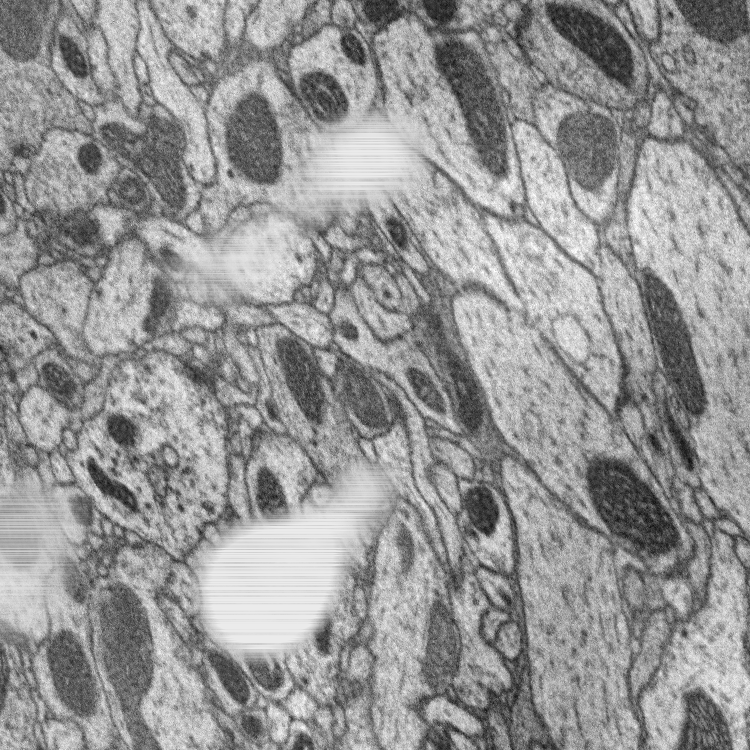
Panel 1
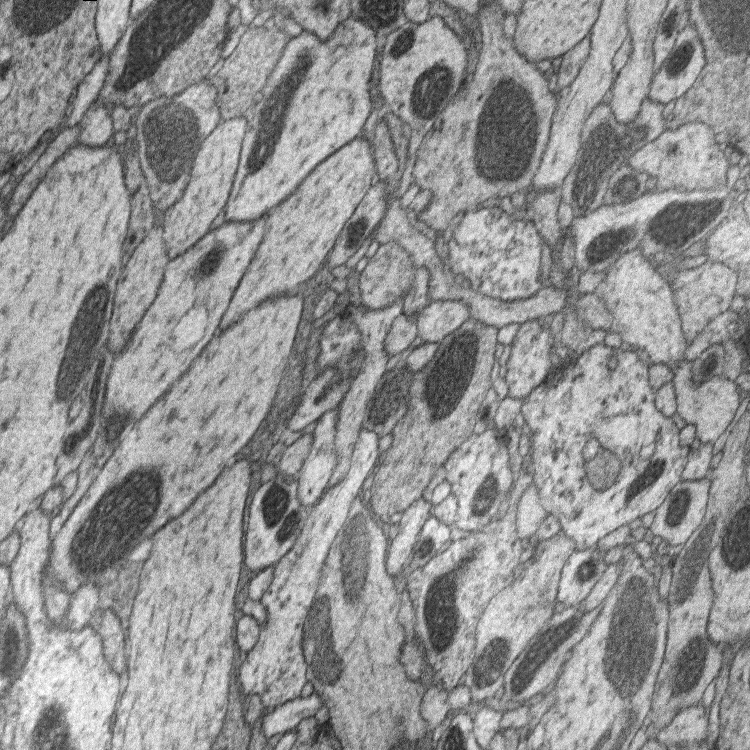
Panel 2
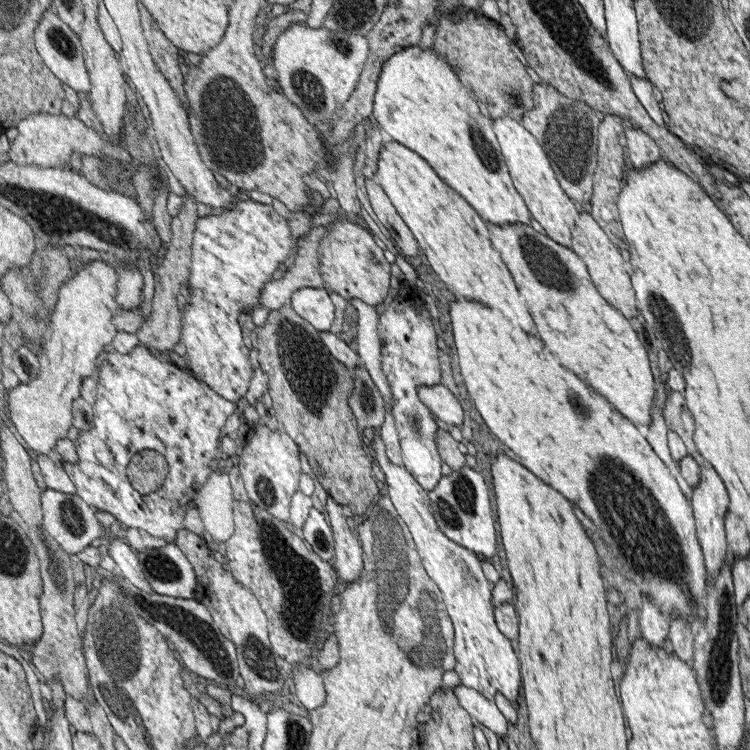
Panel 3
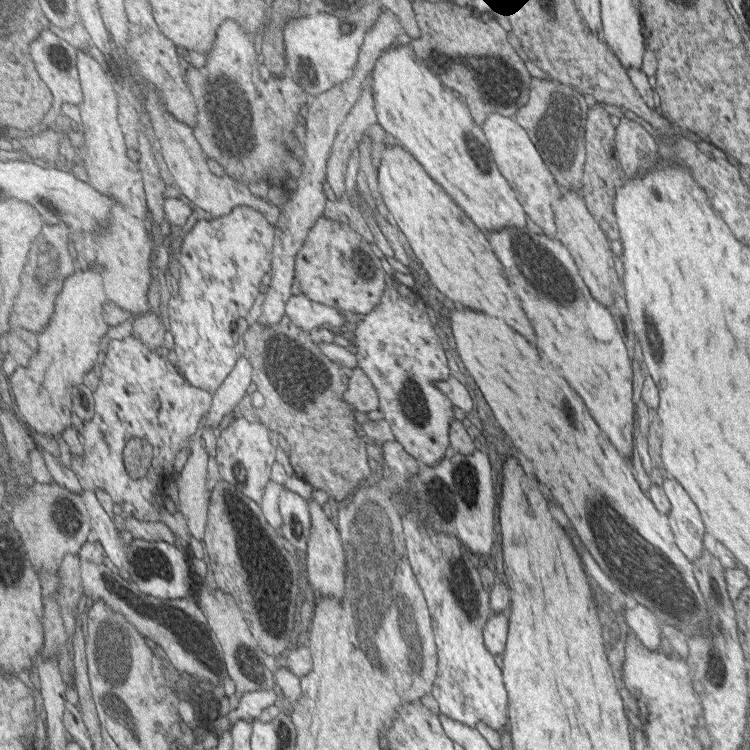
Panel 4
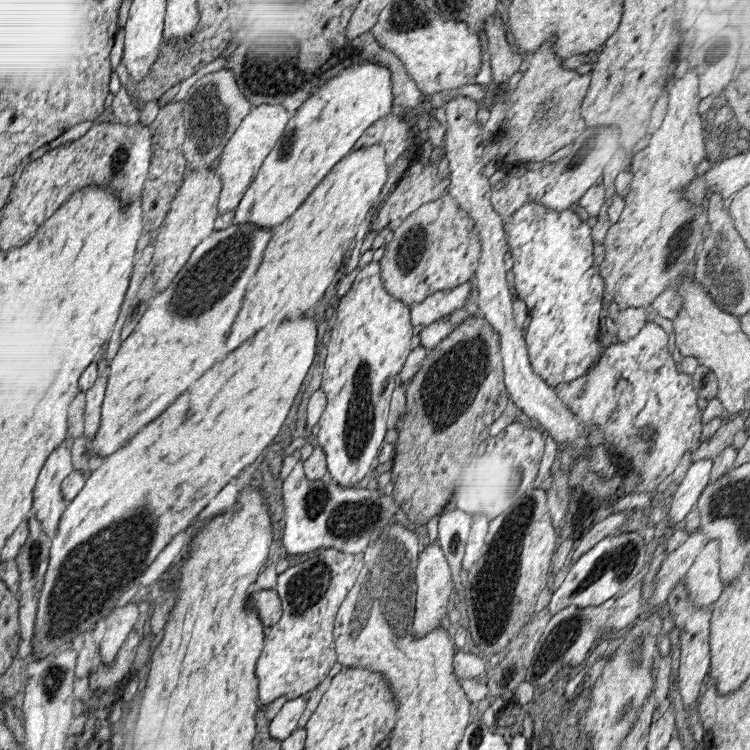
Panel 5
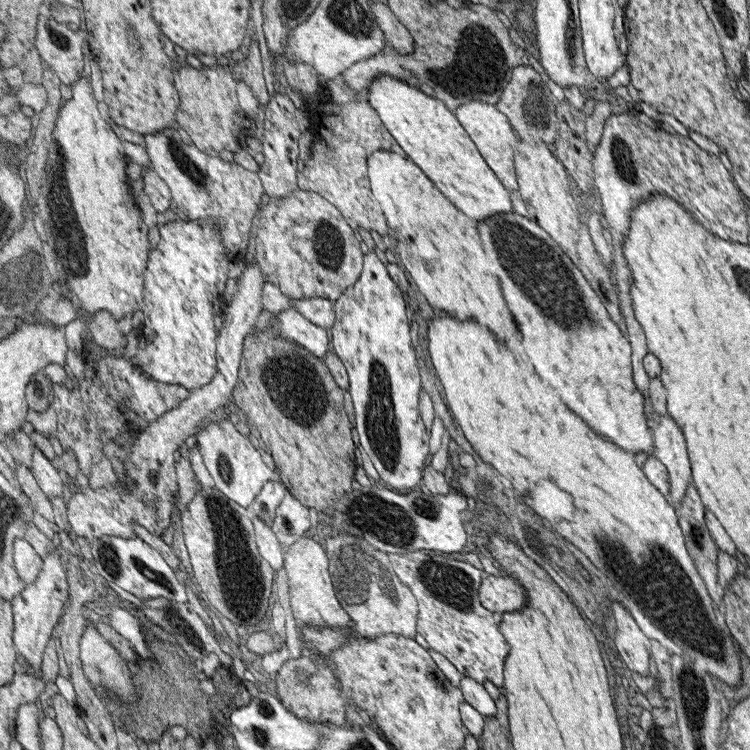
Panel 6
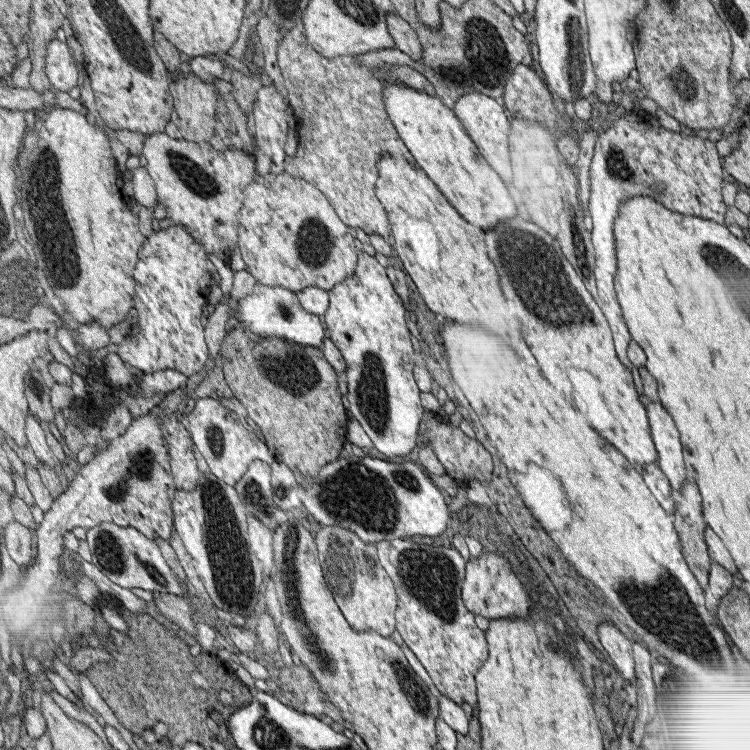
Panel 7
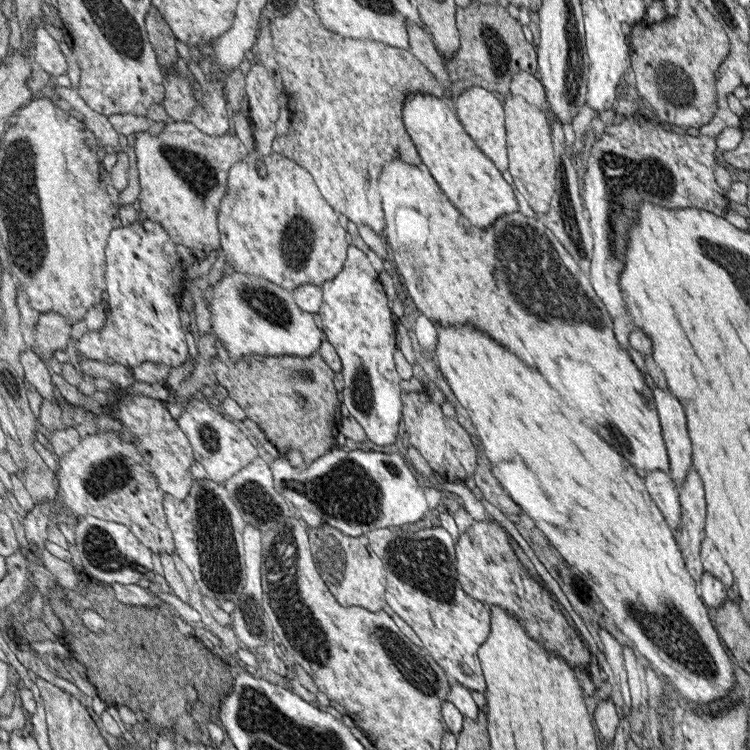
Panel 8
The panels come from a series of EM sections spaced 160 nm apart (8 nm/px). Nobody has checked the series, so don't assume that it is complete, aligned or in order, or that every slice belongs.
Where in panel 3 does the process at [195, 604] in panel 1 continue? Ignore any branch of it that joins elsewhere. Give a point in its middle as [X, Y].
[172, 576]

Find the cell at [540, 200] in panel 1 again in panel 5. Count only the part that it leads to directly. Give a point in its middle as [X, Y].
[243, 154]

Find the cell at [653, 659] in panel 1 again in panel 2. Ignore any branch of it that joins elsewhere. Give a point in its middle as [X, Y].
[109, 628]

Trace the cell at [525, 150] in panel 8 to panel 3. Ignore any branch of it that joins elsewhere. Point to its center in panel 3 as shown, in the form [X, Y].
[590, 243]

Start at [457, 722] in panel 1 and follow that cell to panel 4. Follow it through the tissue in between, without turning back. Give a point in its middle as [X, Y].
[468, 737]

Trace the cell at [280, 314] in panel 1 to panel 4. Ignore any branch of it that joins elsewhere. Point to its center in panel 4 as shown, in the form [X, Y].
[311, 316]

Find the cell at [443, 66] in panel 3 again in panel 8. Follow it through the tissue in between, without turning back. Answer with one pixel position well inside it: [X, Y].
[461, 168]

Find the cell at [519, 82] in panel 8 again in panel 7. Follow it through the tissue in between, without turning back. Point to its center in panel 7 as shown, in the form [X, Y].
[526, 93]

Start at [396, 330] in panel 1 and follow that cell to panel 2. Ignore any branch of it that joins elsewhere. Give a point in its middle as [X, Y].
[372, 325]

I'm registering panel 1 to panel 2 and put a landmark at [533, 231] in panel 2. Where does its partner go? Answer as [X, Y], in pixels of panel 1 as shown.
[216, 231]

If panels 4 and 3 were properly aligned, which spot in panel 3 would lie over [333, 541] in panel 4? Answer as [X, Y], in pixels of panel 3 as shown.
[345, 546]

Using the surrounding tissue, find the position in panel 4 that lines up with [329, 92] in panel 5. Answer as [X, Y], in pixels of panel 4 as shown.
[433, 98]

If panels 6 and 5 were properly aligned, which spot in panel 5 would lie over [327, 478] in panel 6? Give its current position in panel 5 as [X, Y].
[424, 473]

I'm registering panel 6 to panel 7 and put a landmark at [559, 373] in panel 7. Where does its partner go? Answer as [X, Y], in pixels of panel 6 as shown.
[556, 379]

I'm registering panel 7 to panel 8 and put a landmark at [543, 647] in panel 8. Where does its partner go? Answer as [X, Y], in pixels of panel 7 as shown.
[535, 655]

